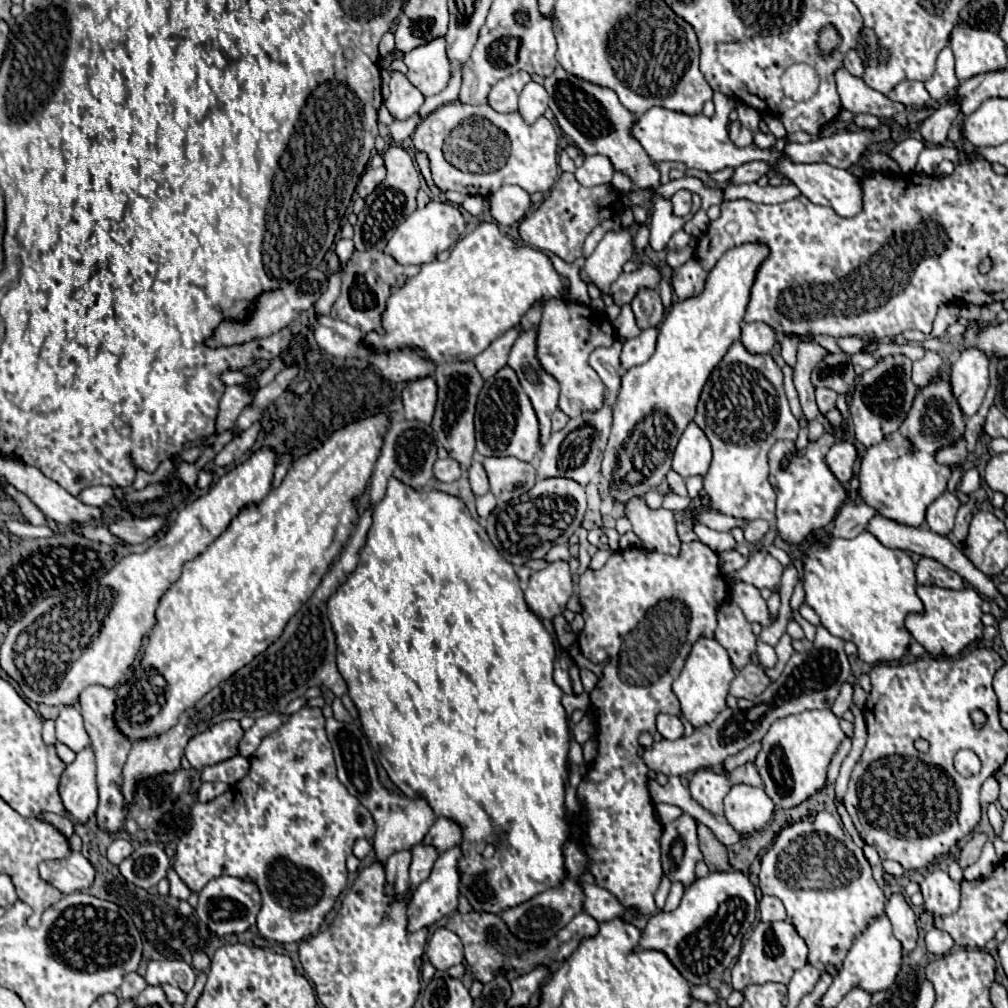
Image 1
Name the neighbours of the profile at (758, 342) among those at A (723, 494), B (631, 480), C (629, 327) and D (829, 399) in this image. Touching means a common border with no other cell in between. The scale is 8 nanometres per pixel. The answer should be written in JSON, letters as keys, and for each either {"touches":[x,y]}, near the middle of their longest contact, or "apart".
{"A":{"touches":[751,351]},"B":{"touches":[741,331]},"C":"apart","D":"apart"}

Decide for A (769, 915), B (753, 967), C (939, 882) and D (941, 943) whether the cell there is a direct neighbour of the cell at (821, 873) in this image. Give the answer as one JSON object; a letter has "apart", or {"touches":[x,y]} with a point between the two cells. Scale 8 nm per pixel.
{"A":{"touches":[780,901]},"B":{"touches":[800,937]},"C":"apart","D":"apart"}

